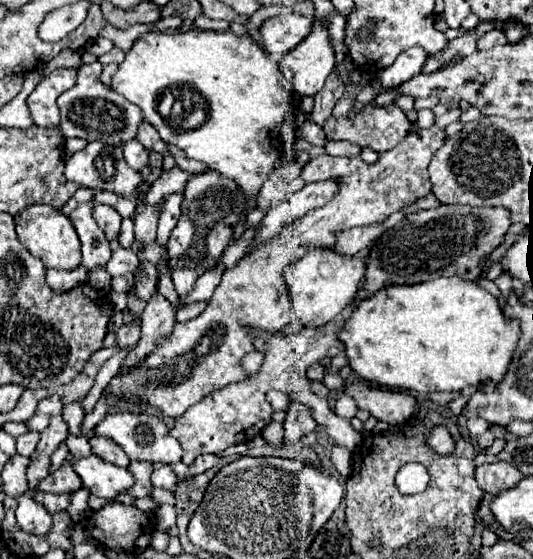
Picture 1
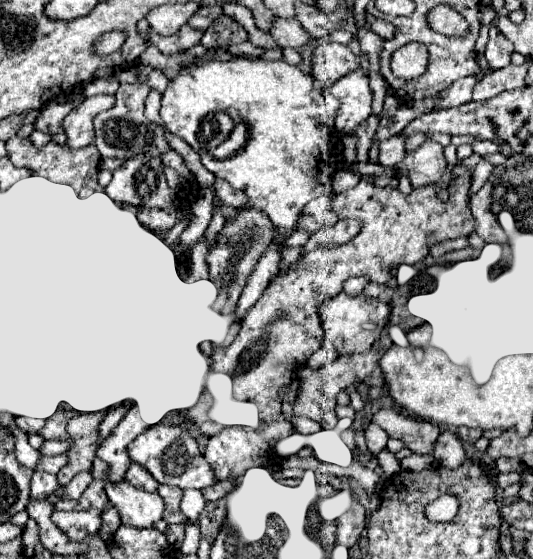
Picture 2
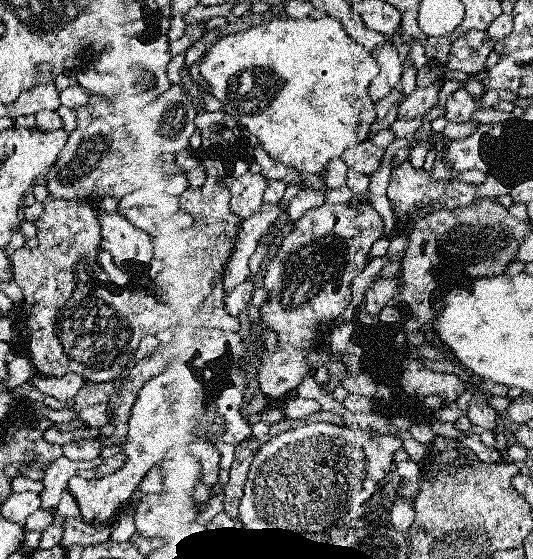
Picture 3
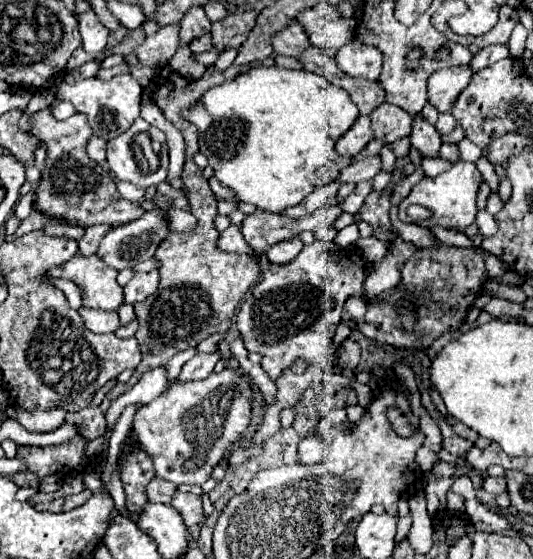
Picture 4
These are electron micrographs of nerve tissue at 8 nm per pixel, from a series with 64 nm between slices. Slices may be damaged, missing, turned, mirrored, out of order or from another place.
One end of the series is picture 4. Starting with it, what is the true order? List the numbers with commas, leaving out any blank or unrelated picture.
4, 3, 2, 1

